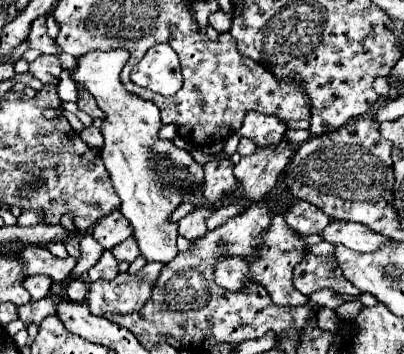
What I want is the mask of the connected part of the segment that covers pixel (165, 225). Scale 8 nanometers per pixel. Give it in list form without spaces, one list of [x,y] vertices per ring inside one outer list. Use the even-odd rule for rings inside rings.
[[[124,49],[112,51],[92,51],[84,57],[76,57],[78,65],[70,73],[76,85],[84,87],[104,111],[102,119],[102,135],[104,147],[100,151],[106,171],[110,173],[112,187],[122,201],[120,213],[132,225],[142,257],[146,263],[168,263],[178,255],[176,247],[176,225],[170,223],[170,215],[176,211],[180,203],[184,203],[188,189],[194,185],[202,185],[204,163],[192,159],[186,149],[176,147],[168,139],[160,139],[158,131],[164,127],[160,119],[160,109],[152,101],[144,101],[134,93],[126,93],[120,71],[126,65],[130,53]],[[158,167],[164,167],[164,173],[158,173]]]

